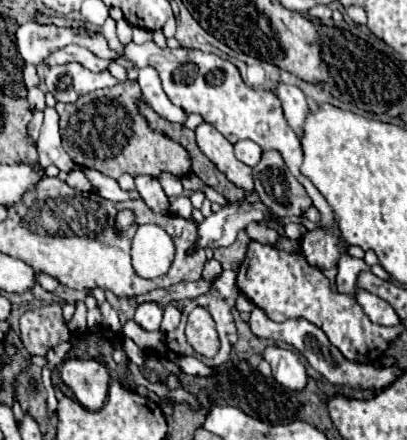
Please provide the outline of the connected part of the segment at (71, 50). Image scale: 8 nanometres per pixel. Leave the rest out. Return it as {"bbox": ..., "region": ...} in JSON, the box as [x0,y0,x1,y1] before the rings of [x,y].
{"bbox":[43,45,111,69],"region":[[[67,45],[63,49],[57,49],[53,51],[49,57],[43,59],[43,65],[63,65],[63,63],[71,63],[71,61],[77,61],[81,65],[85,65],[87,69],[107,69],[107,65],[111,61],[107,59],[99,59],[97,55],[93,55],[89,49],[85,47],[79,47],[79,45]]]}

